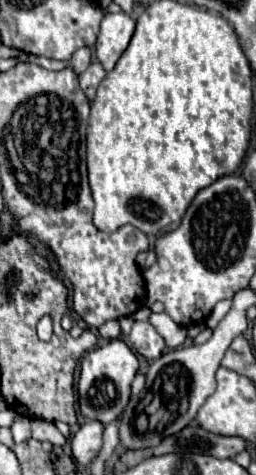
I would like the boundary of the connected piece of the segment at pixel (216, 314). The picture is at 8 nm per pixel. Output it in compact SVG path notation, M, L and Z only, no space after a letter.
M222 300L222 302L218 302L216 308L214 308L214 312L210 314L206 326L208 326L208 328L214 328L214 326L216 326L224 316L226 316L228 310L230 310L230 300Z

